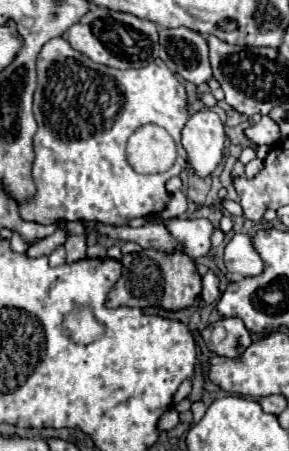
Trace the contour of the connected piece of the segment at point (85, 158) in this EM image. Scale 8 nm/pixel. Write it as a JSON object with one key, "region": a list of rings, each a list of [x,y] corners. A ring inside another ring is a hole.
{"region":[[[53,38],[37,56],[37,90],[33,112],[39,124],[33,138],[33,182],[37,192],[31,200],[19,204],[19,214],[23,220],[37,224],[55,224],[59,220],[101,220],[103,224],[121,224],[125,220],[157,214],[165,208],[171,196],[165,190],[167,178],[177,176],[187,164],[187,154],[181,146],[181,130],[189,118],[189,112],[185,86],[173,72],[169,72],[161,58],[139,70],[115,70],[91,62],[87,56],[71,48],[65,38]],[[143,124],[163,126],[169,134],[173,134],[177,144],[177,160],[163,174],[137,174],[127,162],[127,138]]]}

